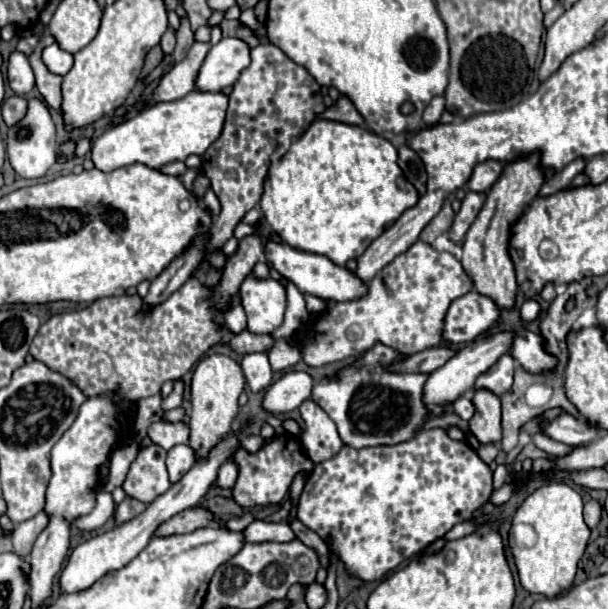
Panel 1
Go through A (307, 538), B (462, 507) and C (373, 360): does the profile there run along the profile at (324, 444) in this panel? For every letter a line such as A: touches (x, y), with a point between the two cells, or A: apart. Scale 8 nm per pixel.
A: apart
B: touches (330, 457)
C: touches (333, 422)

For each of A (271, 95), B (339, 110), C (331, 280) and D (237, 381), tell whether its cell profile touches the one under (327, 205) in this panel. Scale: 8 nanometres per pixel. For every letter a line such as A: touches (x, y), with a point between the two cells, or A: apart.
A: touches (280, 157)
B: touches (340, 121)
C: touches (314, 253)
D: apart

